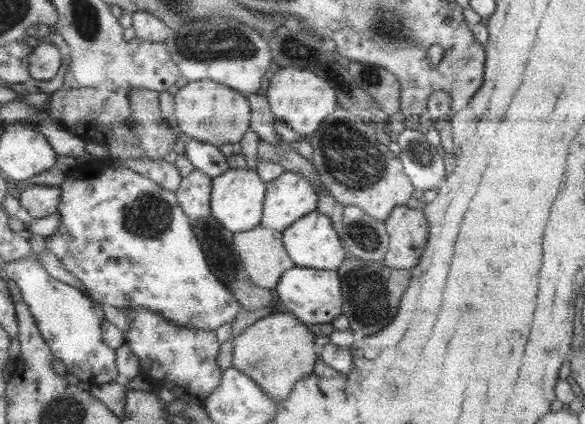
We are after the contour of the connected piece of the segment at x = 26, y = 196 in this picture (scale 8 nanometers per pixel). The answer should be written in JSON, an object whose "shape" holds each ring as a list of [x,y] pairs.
{"shape":[[[50,185],[29,186],[21,195],[22,205],[32,213],[34,218],[44,218],[59,213],[61,209],[62,190]]]}

